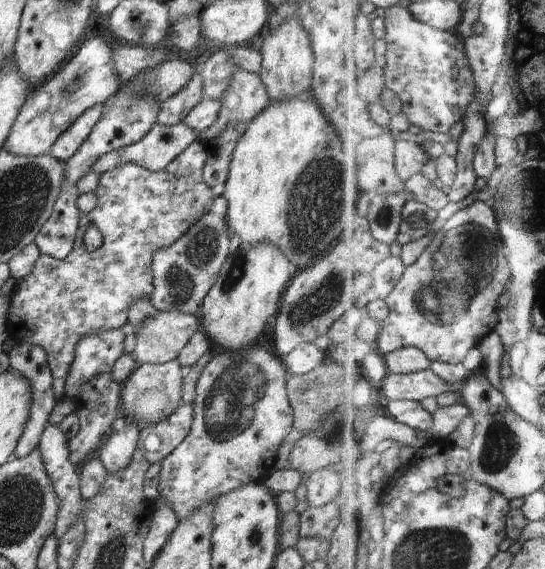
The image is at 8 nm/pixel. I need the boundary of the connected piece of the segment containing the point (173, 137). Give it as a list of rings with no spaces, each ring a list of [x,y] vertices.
[[[183,121],[173,126],[163,126],[156,123],[140,141],[103,155],[91,167],[91,171],[101,176],[103,173],[120,167],[122,164],[138,164],[148,171],[159,172],[168,167],[168,164],[172,163],[177,158],[177,155],[180,155],[198,137],[199,133],[191,130]]]

